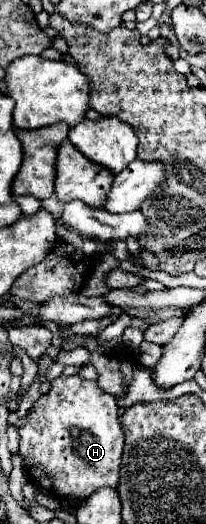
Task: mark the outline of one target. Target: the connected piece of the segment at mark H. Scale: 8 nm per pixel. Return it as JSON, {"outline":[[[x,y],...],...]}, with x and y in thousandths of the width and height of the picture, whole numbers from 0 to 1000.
{"outline":[[[291,718],[252,725],[243,744],[204,752],[155,782],[136,805],[97,817],[97,870],[126,889],[126,905],[175,931],[379,966],[476,931],[563,931],[573,897],[602,851],[602,824],[573,802],[563,760],[495,748],[456,725],[398,725],[388,718]]]}

